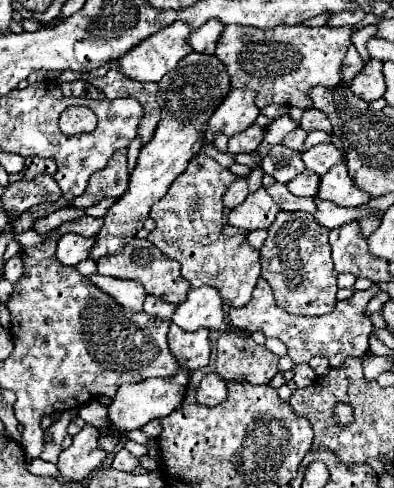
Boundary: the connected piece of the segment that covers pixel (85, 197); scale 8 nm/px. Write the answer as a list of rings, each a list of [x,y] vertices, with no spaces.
[[[128,149],[116,151],[108,165],[90,177],[86,191],[78,199],[74,199],[72,205],[86,209],[90,205],[96,205],[102,197],[122,197],[128,189],[126,153]]]

